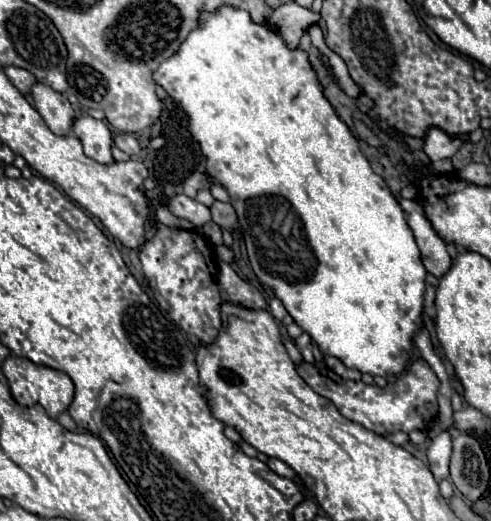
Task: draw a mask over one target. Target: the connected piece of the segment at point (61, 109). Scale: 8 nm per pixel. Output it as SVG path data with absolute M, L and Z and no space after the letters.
M37 82L31 88L31 96L33 96L37 112L43 116L45 124L49 126L49 130L53 134L65 136L71 132L75 110L71 108L69 100L63 94L59 94L53 88Z

